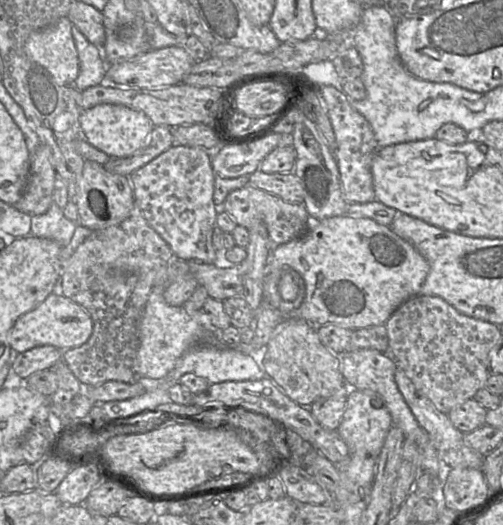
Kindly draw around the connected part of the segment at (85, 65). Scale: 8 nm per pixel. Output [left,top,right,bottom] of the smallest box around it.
[71,24,107,91]

